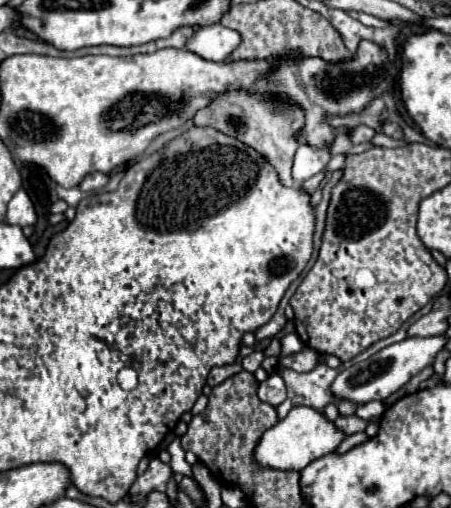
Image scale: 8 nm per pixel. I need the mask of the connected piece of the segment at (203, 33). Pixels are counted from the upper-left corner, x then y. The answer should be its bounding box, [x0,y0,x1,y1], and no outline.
[185,23,241,61]

